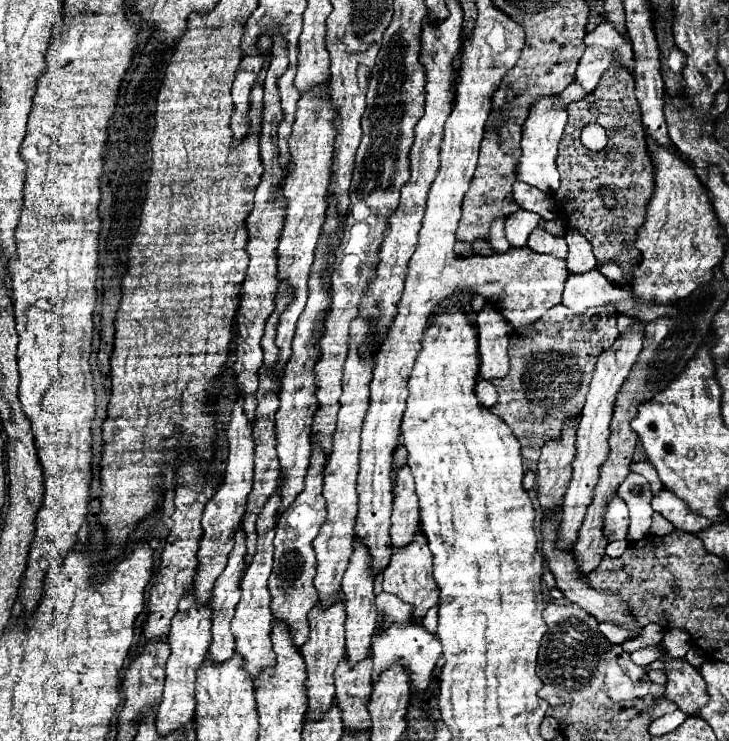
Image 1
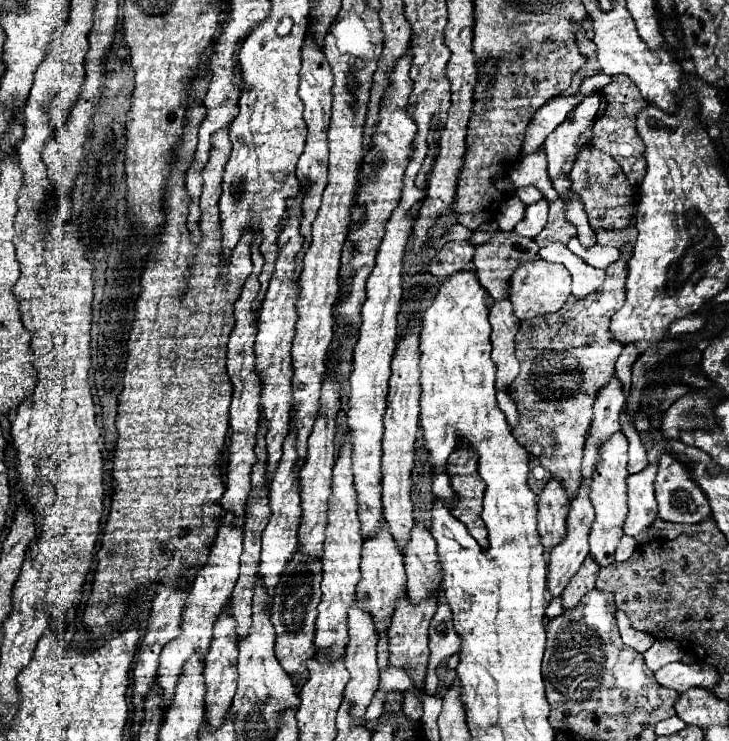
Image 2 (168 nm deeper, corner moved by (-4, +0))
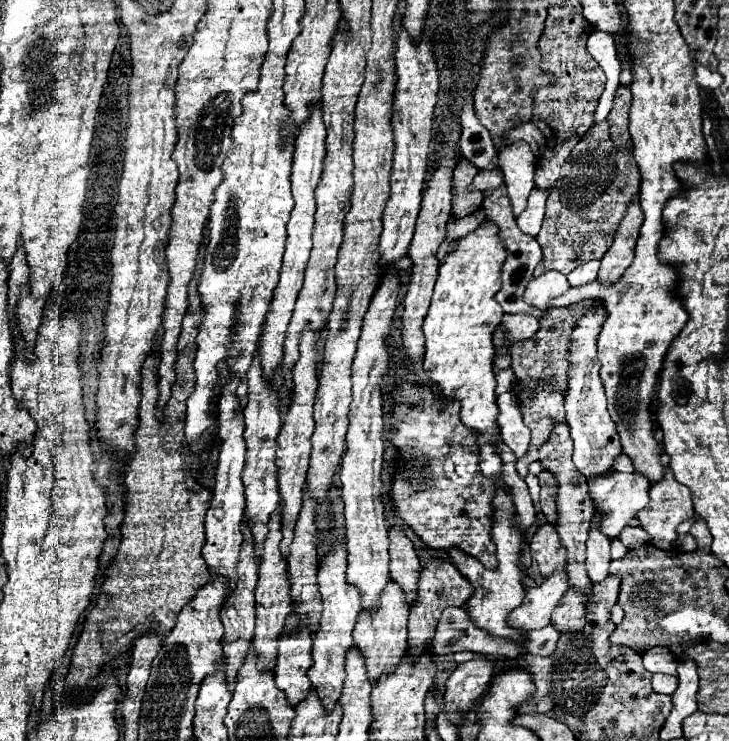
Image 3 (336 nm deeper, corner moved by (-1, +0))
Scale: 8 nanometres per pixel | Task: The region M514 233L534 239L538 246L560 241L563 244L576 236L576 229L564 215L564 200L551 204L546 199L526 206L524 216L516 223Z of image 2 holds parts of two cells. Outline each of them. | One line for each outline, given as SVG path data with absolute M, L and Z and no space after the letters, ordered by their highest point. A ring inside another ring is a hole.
M546 199L526 206L524 216L516 223L514 233L525 238L534 239L547 224L550 203Z
M558 198L550 204L547 224L534 240L538 246L545 246L557 241L567 244L574 236L576 236L576 229L567 222L564 215L564 200Z

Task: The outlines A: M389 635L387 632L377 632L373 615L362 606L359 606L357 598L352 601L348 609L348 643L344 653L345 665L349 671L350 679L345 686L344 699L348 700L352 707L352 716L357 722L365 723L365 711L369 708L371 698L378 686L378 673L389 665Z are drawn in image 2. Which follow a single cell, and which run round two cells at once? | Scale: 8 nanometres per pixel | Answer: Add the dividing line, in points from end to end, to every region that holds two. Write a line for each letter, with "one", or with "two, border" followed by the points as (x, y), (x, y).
A: two, border (379, 633), (376, 641), (376, 665), (379, 670)

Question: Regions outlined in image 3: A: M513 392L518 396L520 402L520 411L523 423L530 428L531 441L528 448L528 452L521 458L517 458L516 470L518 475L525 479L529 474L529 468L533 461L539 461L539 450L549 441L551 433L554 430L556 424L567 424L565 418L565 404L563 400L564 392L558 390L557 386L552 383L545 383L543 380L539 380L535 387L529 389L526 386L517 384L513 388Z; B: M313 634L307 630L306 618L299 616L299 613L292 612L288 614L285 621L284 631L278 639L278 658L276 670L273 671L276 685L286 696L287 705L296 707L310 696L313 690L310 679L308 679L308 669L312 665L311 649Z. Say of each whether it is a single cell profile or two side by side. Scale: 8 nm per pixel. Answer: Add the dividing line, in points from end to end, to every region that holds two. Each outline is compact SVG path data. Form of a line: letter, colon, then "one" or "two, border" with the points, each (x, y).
A: one
B: one

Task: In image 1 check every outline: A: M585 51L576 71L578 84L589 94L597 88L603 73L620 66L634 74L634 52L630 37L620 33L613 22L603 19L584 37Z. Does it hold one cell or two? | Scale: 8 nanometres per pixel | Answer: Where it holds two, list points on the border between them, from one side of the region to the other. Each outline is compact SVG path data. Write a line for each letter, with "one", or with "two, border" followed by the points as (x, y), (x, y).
A: one

